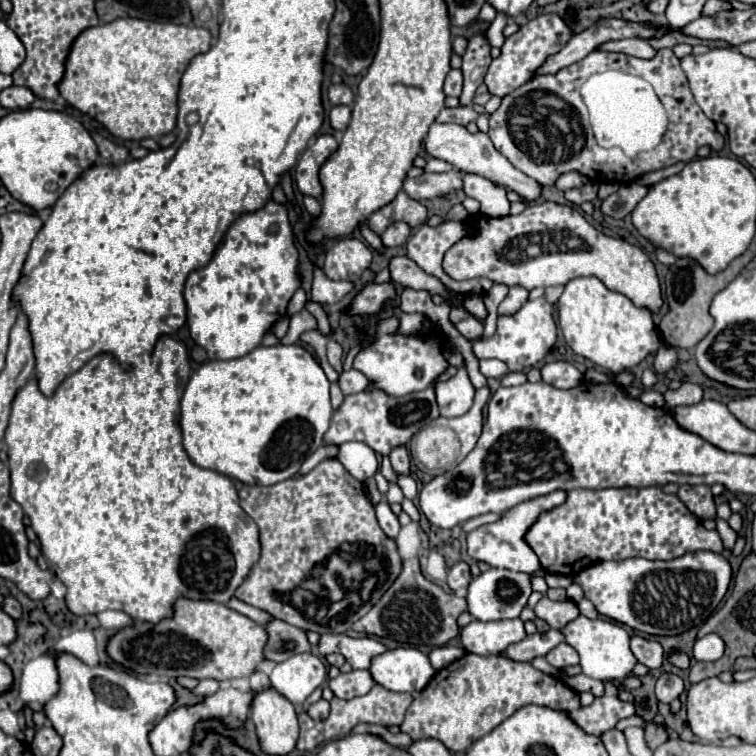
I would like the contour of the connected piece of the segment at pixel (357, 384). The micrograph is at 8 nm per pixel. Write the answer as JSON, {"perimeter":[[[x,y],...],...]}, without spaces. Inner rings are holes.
{"perimeter":[[[344,370],[340,374],[340,388],[342,388],[342,394],[346,394],[346,396],[356,394],[356,392],[364,392],[366,386],[368,386],[368,380],[358,370]]]}

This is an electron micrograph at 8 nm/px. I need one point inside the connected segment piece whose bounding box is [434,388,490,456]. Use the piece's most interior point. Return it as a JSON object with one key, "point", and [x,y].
{"point":[468,427]}

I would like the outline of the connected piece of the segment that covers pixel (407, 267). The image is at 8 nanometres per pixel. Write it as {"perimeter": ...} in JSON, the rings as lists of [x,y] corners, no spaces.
{"perimeter":[[[394,256],[388,264],[388,270],[390,278],[400,286],[428,290],[430,294],[440,294],[444,298],[452,298],[454,304],[460,304],[454,300],[454,294],[450,294],[440,280],[434,280],[434,276],[426,276],[426,272],[422,272],[422,268],[418,268],[418,264],[414,264],[408,256]]]}

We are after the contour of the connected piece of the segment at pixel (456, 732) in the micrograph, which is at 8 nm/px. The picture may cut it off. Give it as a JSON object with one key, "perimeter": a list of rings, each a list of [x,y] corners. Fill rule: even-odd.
{"perimeter":[[[468,652],[448,668],[438,672],[434,680],[420,692],[420,696],[414,698],[400,730],[410,734],[412,740],[438,738],[452,752],[466,752],[468,746],[472,746],[478,738],[494,730],[518,708],[528,704],[568,712],[570,720],[576,726],[594,736],[602,736],[606,730],[612,730],[618,720],[628,718],[636,712],[634,704],[622,702],[618,698],[618,688],[612,682],[606,682],[604,694],[600,698],[594,698],[594,702],[584,708],[580,704],[580,694],[568,688],[560,678],[536,670],[530,662],[516,662],[506,656],[478,656]],[[448,668],[452,672],[458,672],[458,676],[450,680],[448,676],[452,672]]]}

